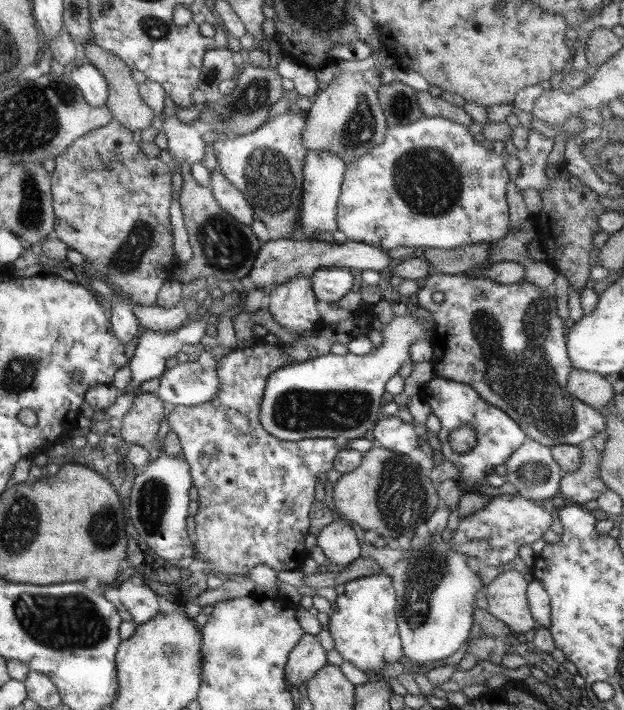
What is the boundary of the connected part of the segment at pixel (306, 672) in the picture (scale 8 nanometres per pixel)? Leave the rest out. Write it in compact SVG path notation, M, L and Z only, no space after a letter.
M306 634L290 651L286 666L286 688L291 690L308 682L323 666L327 665L327 651L313 634Z

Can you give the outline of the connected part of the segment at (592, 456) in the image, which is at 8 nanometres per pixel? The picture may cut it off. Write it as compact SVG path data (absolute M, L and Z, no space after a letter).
M596 448L582 452L580 469L560 478L559 491L569 504L584 504L598 500L607 487L600 479L600 459L602 453Z

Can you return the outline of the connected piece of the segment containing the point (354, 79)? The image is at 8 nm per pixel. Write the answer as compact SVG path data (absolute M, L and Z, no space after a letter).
M346 61L339 63L341 64L341 69L336 78L328 84L325 90L312 98L312 108L308 111L308 118L305 120L306 128L303 129L301 135L302 144L306 150L327 150L341 158L348 165L380 146L382 141L385 140L389 124L377 97L376 86L368 84L363 77L364 74L357 72L355 66L351 68L351 64Z

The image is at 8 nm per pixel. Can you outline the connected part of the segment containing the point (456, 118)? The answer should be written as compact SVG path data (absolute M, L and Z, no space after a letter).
M416 91L415 93L423 117L441 117L466 128L473 124L473 120L464 108L446 102L441 96L432 96L428 91Z

